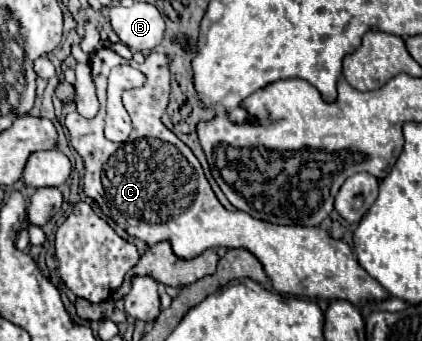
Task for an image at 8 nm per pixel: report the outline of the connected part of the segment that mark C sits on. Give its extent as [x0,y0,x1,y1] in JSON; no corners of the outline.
[65,49,387,305]

